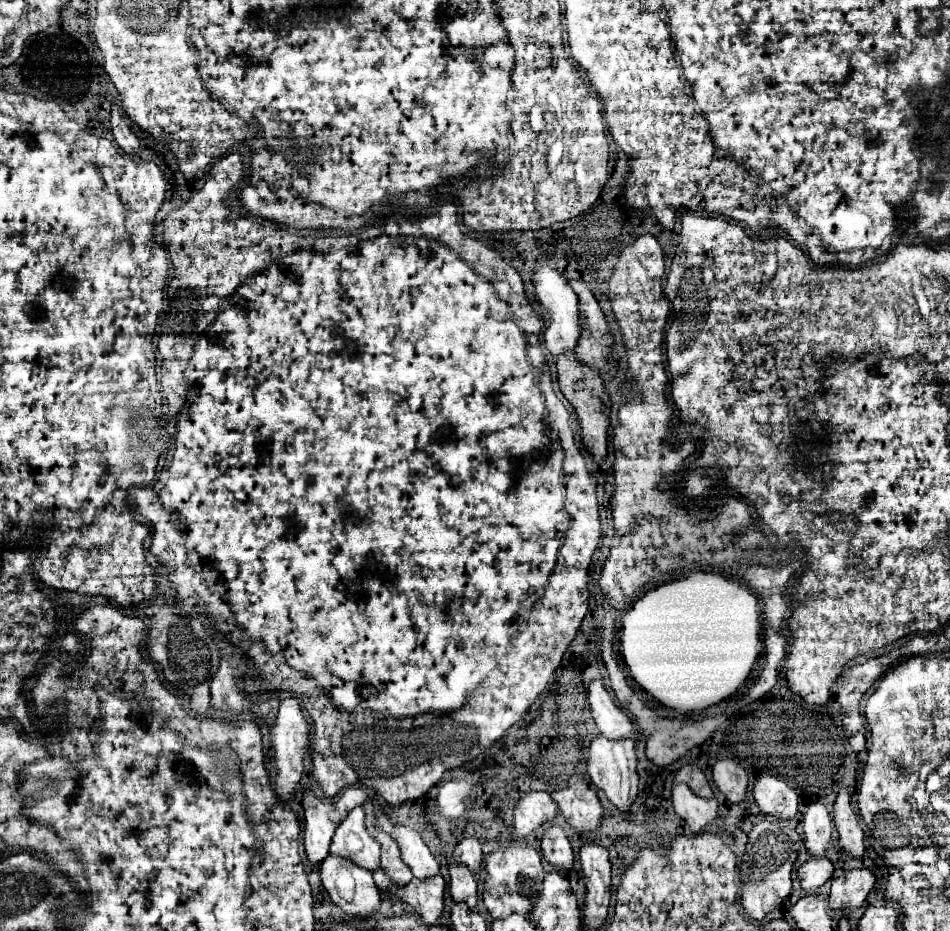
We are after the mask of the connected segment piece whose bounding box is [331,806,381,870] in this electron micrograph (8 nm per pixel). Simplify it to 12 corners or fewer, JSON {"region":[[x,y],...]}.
{"region":[[363,806],[339,824],[331,852],[369,870],[379,866],[377,840]]}

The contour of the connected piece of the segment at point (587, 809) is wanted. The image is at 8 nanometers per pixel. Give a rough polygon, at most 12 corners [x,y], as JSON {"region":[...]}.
{"region":[[583,782],[553,792],[581,834],[597,830],[603,808]]}

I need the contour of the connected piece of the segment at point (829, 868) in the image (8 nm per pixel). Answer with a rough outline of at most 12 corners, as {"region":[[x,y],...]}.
{"region":[[809,858],[797,868],[805,890],[819,888],[833,876],[829,858]]}

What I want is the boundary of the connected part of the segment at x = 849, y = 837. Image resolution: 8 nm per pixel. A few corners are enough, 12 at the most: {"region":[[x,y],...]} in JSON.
{"region":[[843,788],[833,808],[841,846],[855,858],[863,856],[863,828]]}

